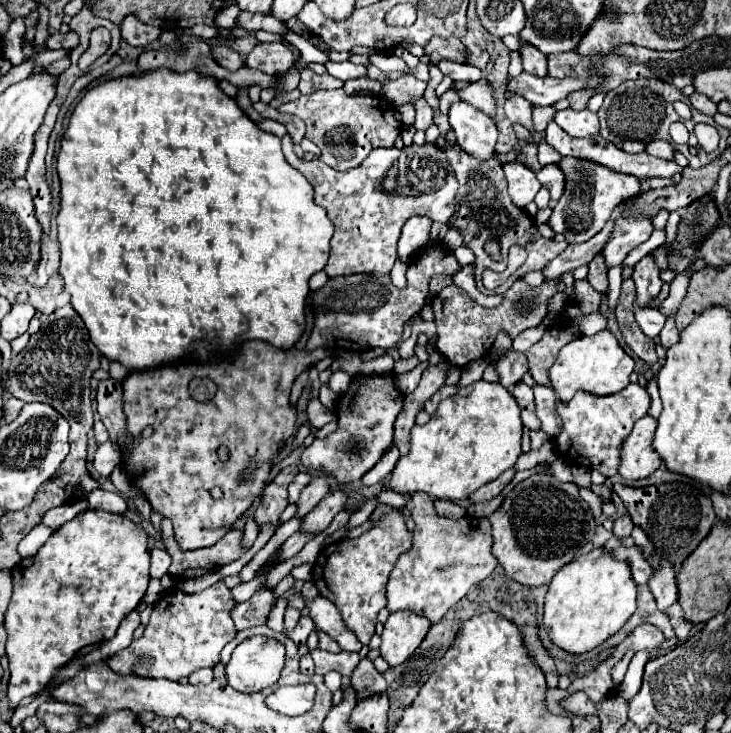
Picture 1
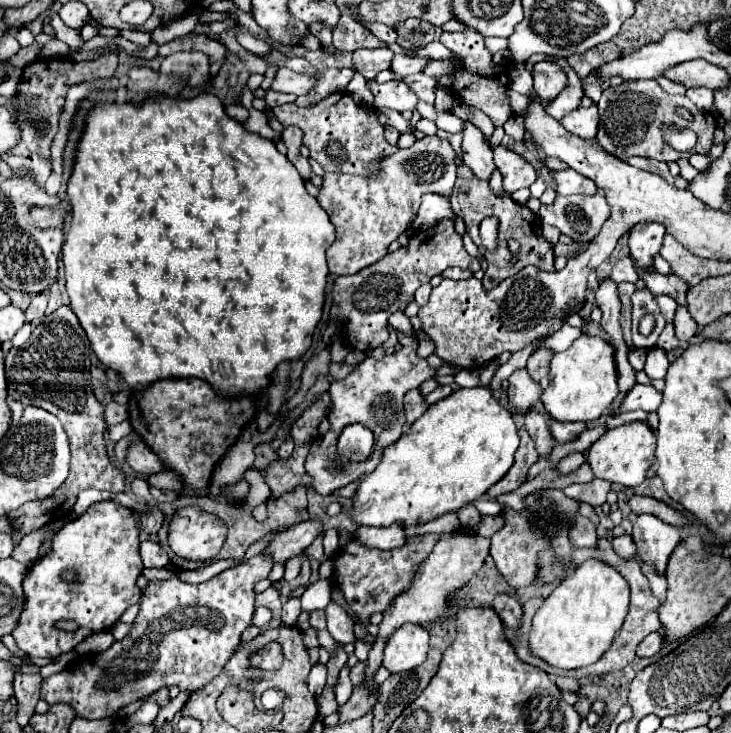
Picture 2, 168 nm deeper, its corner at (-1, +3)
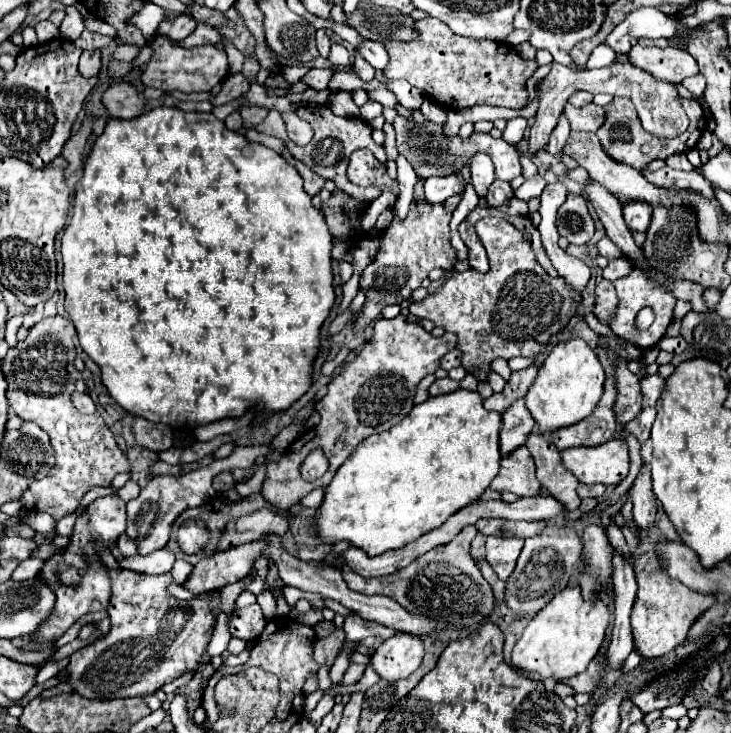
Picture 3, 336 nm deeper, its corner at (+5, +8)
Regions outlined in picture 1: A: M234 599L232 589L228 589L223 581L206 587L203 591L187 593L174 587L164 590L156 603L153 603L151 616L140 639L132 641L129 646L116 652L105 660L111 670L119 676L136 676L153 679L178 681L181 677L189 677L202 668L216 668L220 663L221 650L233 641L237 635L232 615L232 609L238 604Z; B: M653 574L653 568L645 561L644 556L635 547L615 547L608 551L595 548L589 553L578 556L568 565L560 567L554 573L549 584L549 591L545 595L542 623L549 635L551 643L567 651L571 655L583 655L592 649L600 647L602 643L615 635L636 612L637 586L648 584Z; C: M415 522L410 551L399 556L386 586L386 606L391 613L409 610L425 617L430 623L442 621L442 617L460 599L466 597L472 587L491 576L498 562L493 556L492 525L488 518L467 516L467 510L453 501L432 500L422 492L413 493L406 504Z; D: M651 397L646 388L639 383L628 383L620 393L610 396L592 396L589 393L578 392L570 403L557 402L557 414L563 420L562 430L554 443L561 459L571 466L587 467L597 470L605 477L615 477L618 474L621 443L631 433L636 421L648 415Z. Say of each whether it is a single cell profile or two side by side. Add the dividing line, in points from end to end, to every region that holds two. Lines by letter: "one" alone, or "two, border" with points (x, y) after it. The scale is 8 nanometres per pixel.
A: one
B: two, border (608, 551), (612, 557), (624, 560), (627, 563), (630, 576), (637, 585)
C: two, border (434, 500), (434, 509), (441, 516), (452, 519), (460, 519), (466, 516)
D: one

